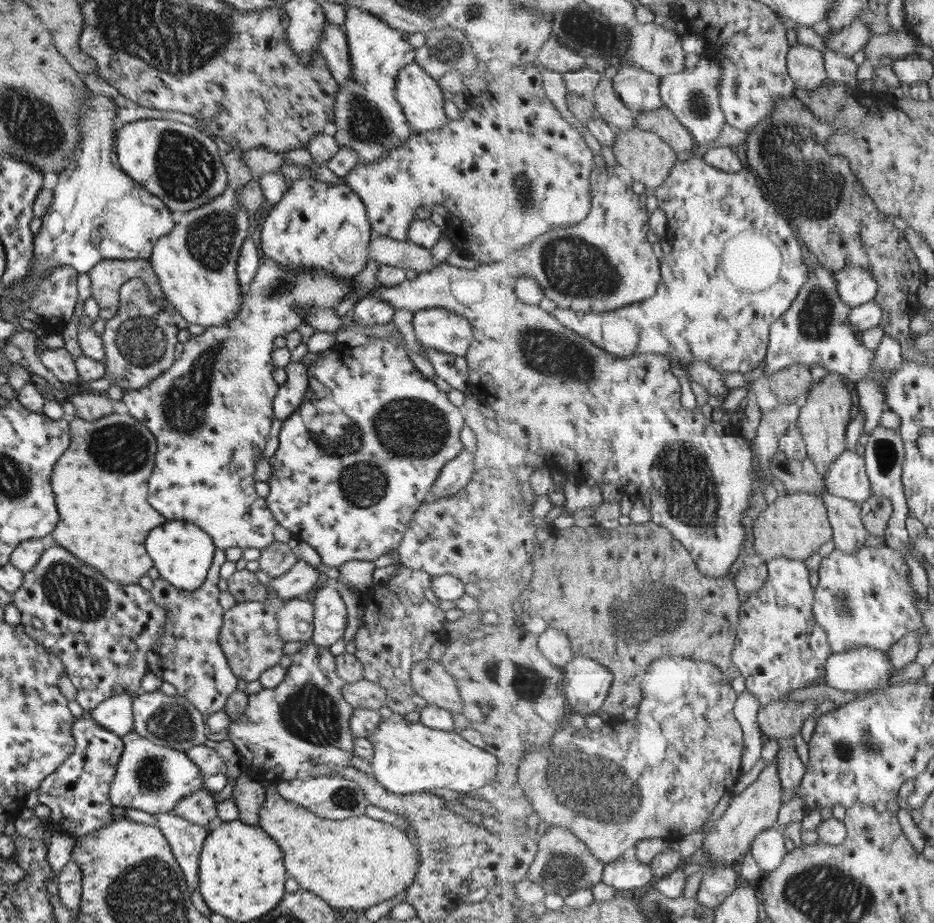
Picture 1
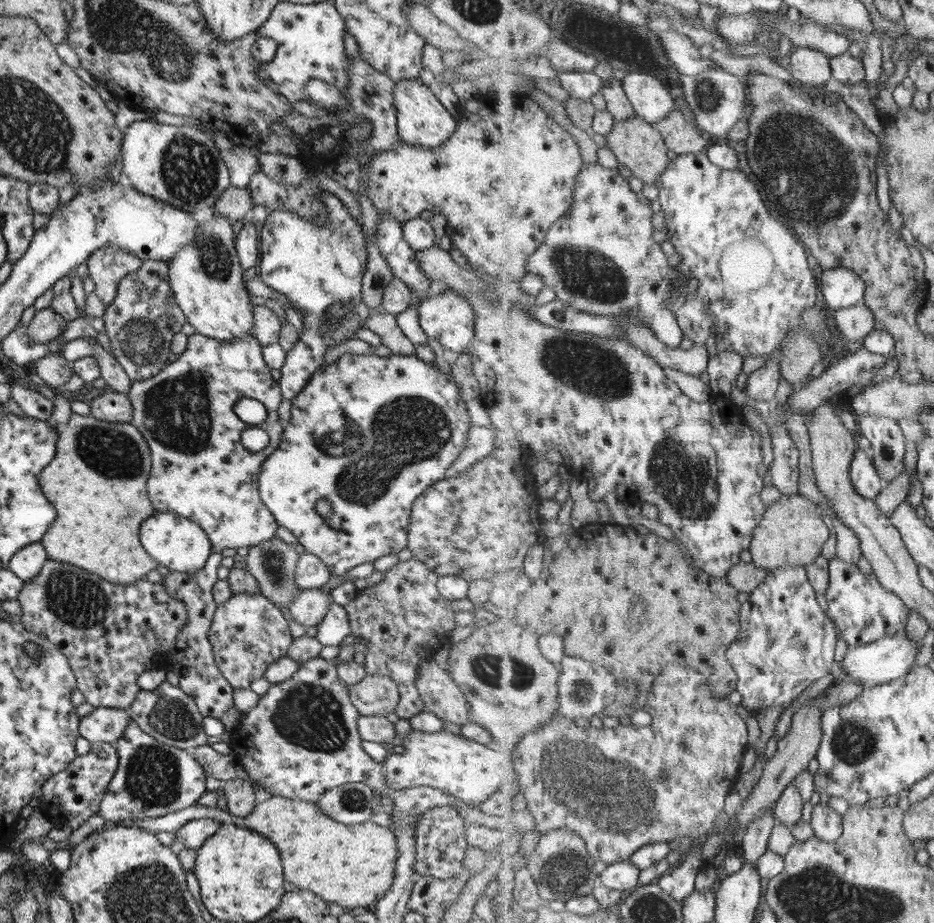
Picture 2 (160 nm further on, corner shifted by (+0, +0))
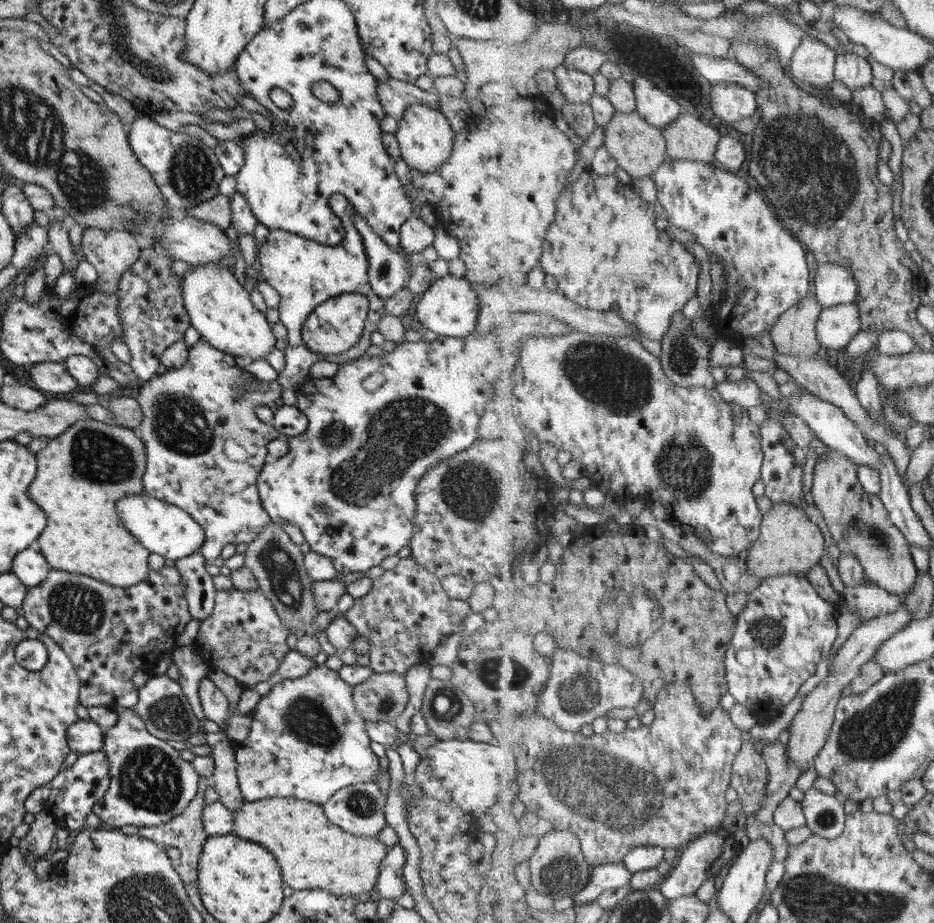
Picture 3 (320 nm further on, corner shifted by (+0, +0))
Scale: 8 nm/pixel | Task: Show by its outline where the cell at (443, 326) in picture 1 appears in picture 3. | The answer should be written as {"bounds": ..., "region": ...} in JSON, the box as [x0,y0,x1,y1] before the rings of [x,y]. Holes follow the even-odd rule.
{"bounds":[415,274,478,338],"region":[[[447,274],[443,278],[436,278],[421,293],[416,303],[415,318],[427,330],[435,332],[439,337],[463,338],[472,333],[477,321],[478,298],[470,282],[464,277]]]}

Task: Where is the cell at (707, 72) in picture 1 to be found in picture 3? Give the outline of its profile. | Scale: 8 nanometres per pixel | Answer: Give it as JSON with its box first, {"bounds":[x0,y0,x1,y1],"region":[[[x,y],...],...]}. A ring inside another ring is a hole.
{"bounds":[711,83,758,124],"region":[[[711,83],[711,96],[715,114],[729,124],[753,116],[758,109],[758,94],[740,84]]]}

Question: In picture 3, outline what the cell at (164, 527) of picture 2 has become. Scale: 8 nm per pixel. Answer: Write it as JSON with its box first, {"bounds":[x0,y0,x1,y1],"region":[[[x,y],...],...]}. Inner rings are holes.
{"bounds":[117,493,203,561],"region":[[[147,493],[133,494],[117,500],[117,514],[125,530],[139,541],[150,553],[160,554],[164,559],[176,561],[189,556],[201,546],[203,529],[184,510],[150,497]]]}

